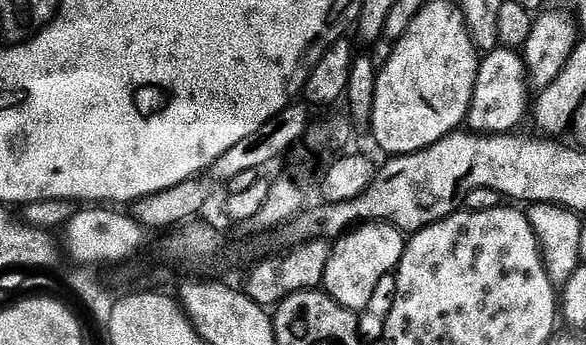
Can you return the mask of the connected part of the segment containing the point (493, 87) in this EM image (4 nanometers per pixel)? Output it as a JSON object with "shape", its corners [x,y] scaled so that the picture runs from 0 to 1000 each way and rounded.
{"shape":[[[848,142],[834,148],[819,171],[819,197],[812,214],[812,255],[805,272],[805,301],[799,319],[795,348],[797,365],[812,386],[874,386],[882,377],[881,368],[894,345],[894,319],[898,325],[904,310],[904,281],[901,293],[901,264],[904,267],[904,241],[898,226],[898,197],[892,168],[879,145]]]}

